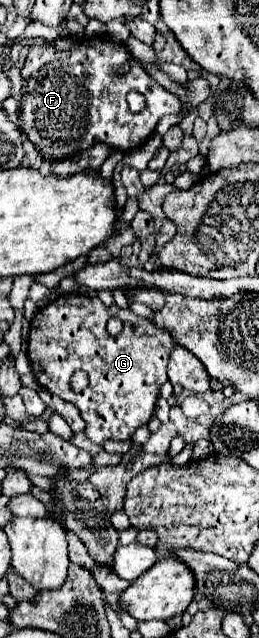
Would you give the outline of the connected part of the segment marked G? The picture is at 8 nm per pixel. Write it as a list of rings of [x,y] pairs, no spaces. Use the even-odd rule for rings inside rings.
[[[62,294],[60,298],[48,302],[32,318],[28,334],[28,358],[36,382],[62,400],[76,404],[80,416],[86,422],[84,434],[100,446],[106,440],[130,440],[142,424],[148,424],[160,396],[160,386],[168,380],[166,364],[172,348],[172,336],[166,330],[156,328],[154,322],[136,316],[130,308],[118,308],[116,304],[106,306],[96,296],[92,298],[86,294]],[[110,316],[118,316],[124,322],[124,328],[118,336],[110,336],[106,332],[106,322]],[[76,370],[84,370],[90,380],[88,388],[84,388],[82,392],[74,392],[70,388],[70,378]]]

